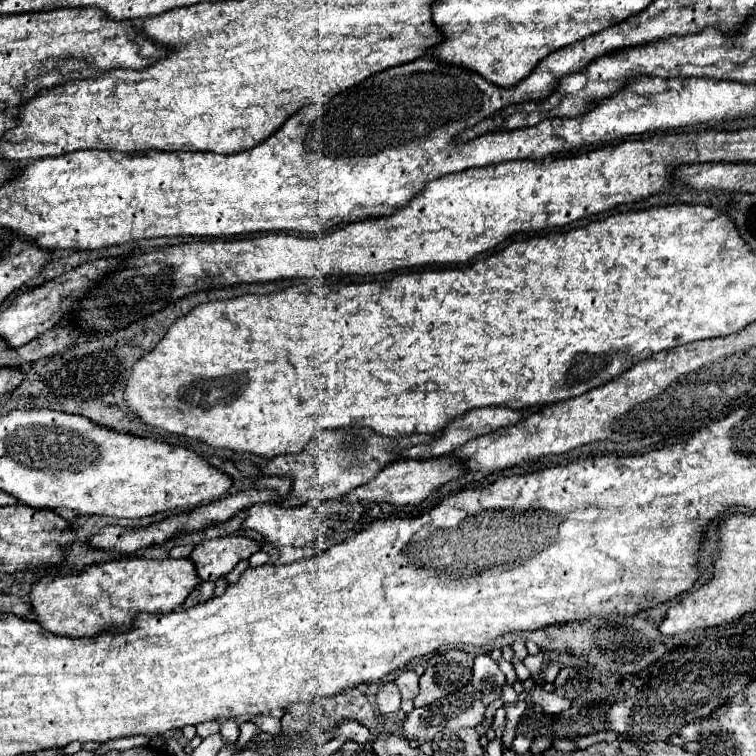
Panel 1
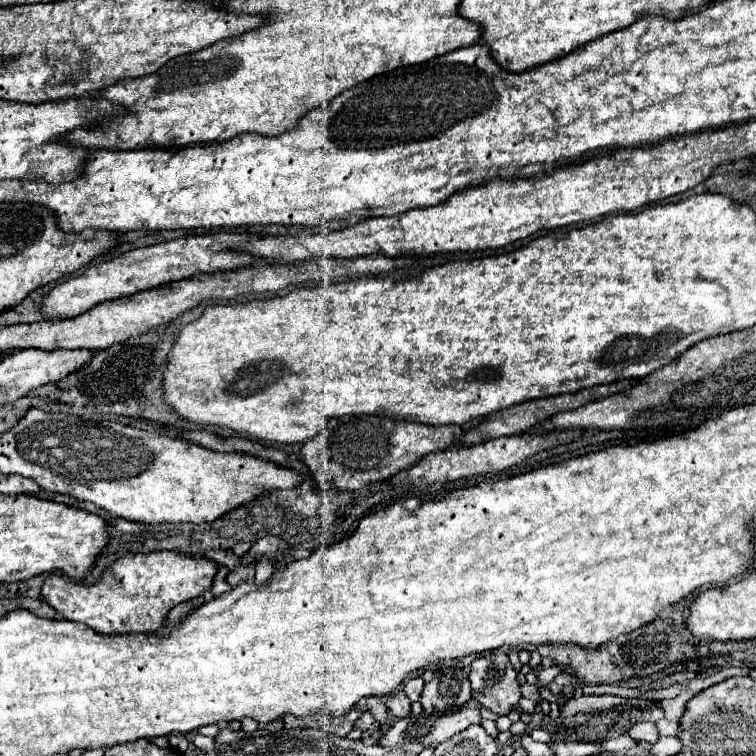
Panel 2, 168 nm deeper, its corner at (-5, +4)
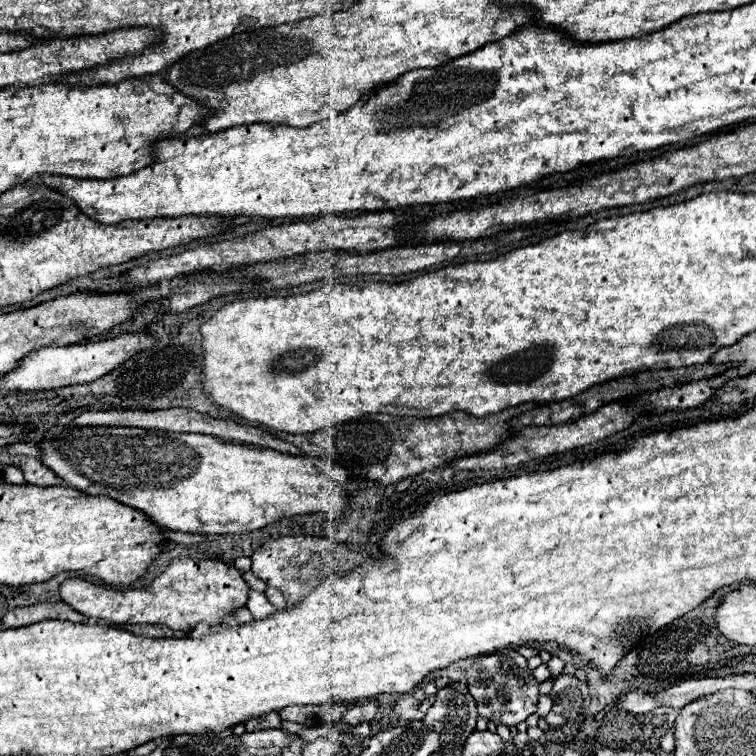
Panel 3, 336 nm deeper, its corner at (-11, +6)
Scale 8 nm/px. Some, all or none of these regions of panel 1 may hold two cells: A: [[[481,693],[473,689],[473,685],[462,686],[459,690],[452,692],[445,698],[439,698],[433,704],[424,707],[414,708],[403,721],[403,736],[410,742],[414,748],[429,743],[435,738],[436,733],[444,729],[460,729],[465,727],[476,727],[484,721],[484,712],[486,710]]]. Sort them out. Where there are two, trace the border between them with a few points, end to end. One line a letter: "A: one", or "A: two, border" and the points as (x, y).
A: one

